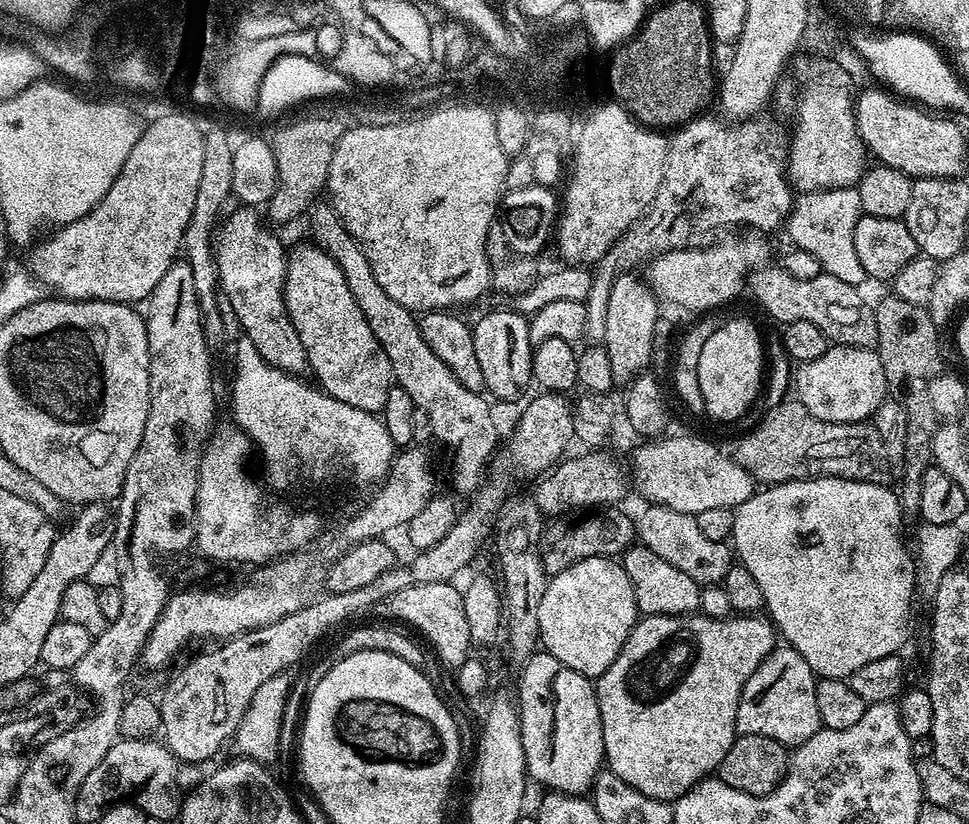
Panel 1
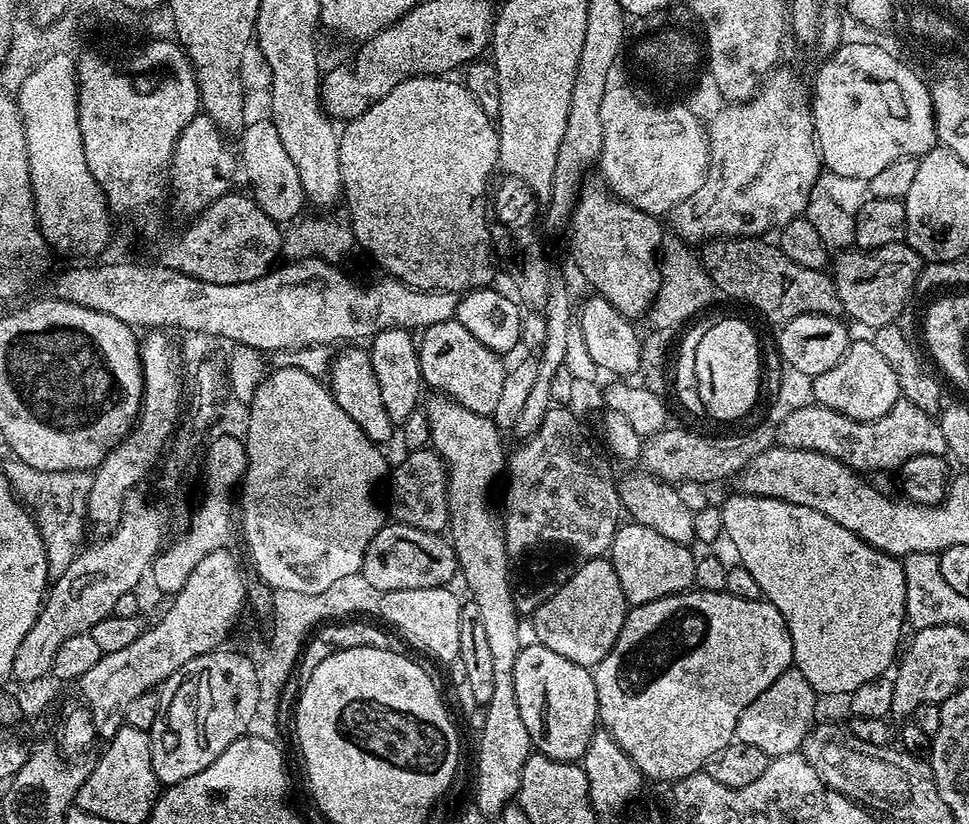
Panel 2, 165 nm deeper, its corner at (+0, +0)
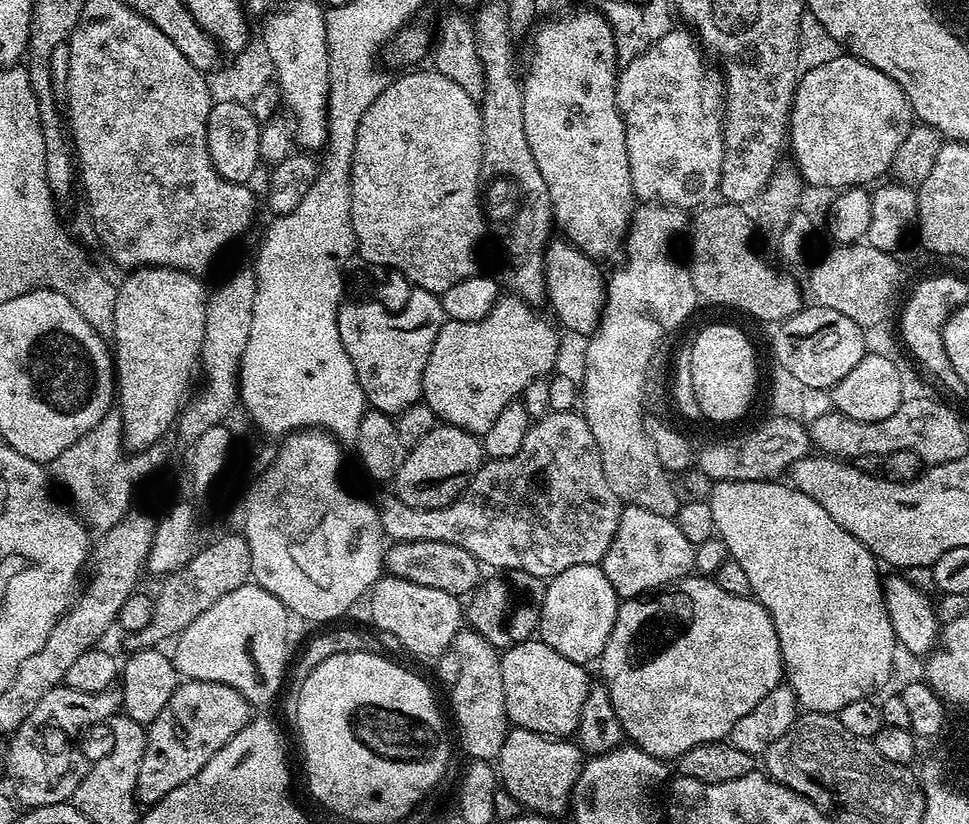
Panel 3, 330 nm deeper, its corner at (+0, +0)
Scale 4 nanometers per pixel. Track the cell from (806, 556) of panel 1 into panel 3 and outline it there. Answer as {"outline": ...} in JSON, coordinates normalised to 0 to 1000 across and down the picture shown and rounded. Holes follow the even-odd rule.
{"outline":[[[741,583],[734,589],[735,598],[729,602],[733,614],[733,624],[737,624],[737,636],[739,638],[739,649],[749,658],[751,674],[754,678],[770,692],[770,701],[774,701],[776,712],[776,723],[786,737],[795,745],[799,757],[799,765],[805,780],[805,792],[809,800],[809,820],[813,834],[819,837],[822,856],[831,864],[852,864],[856,867],[870,865],[873,857],[882,850],[891,850],[903,837],[907,830],[912,830],[921,820],[921,805],[925,801],[927,783],[923,760],[916,749],[916,742],[912,734],[912,717],[910,715],[910,694],[907,694],[906,681],[900,670],[885,653],[878,650],[840,604],[828,600],[822,592],[814,590],[812,586],[805,587],[801,583]]]}

